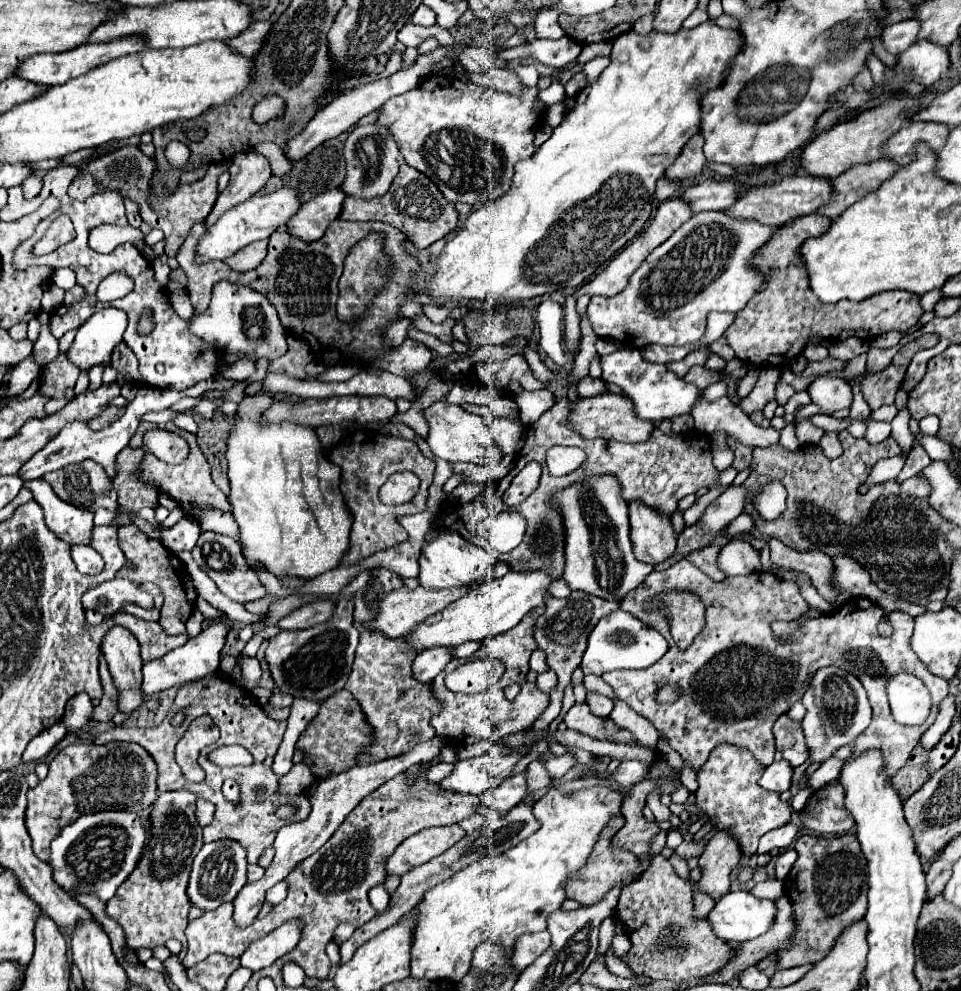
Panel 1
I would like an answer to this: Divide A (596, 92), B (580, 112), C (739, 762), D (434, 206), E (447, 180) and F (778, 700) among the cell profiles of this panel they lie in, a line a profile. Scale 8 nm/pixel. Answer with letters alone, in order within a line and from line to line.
A B
C
D
E
F

